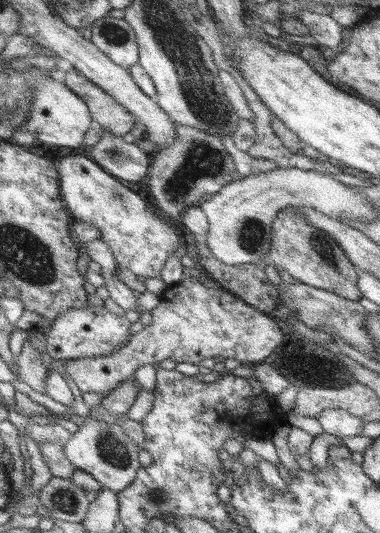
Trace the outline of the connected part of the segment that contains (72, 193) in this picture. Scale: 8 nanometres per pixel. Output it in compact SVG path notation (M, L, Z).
M82 153L80 155L70 155L70 157L62 157L56 163L56 173L58 173L58 187L60 187L60 197L64 203L64 209L68 211L68 215L72 217L72 221L84 221L94 225L100 231L100 239L108 245L108 249L114 255L114 263L122 265L124 269L128 269L134 277L144 277L146 283L152 279L158 279L164 261L170 257L172 251L176 251L182 245L182 239L174 235L174 227L162 223L154 213L152 207L148 205L148 201L142 201L136 193L132 193L130 189L126 189L118 179L114 179L112 175L108 175L106 171L102 171L96 163L92 163L90 159L86 159Z

